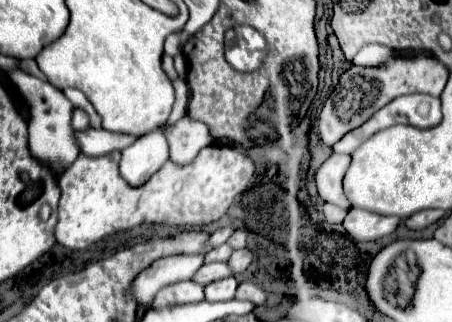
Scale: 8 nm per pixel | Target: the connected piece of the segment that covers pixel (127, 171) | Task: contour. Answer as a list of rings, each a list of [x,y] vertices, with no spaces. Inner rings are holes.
[[[160,129],[146,133],[122,151],[120,175],[132,187],[144,185],[168,161],[168,143]]]

